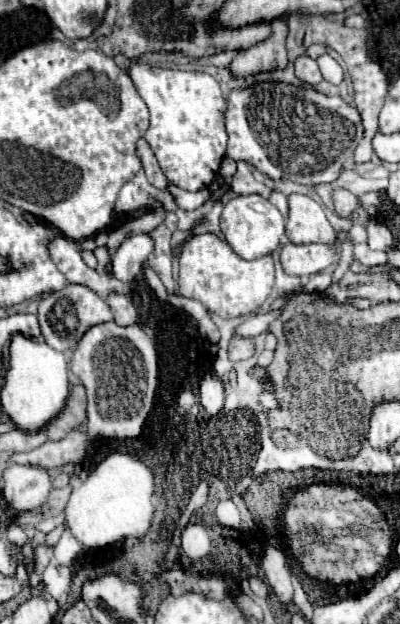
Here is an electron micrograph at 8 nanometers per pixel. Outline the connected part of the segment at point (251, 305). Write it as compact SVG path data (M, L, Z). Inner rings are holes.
M213 233L191 235L179 255L179 295L201 301L211 313L223 319L255 313L269 297L273 281L275 275L271 255L245 261Z

